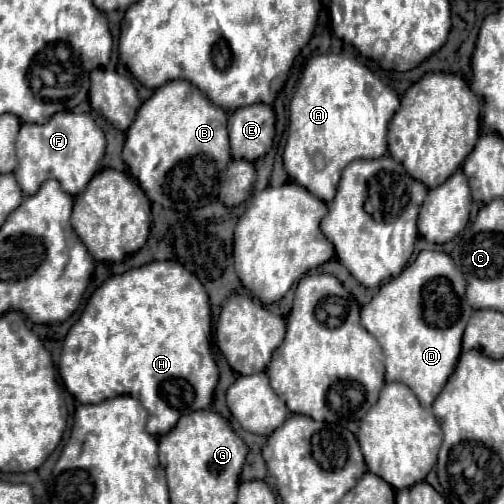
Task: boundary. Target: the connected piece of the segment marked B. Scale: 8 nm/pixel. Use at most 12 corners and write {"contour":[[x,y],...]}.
{"contour":[[183,79],[129,127],[123,161],[149,201],[217,199],[227,113]]}

